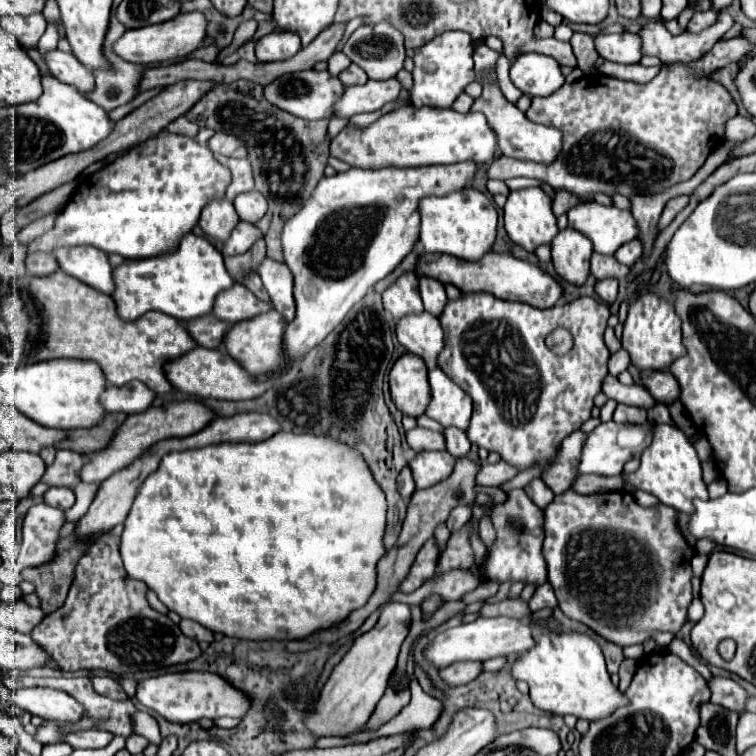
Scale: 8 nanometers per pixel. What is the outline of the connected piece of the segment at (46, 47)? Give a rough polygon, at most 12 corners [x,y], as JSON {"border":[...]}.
{"border":[[47,26],[39,40],[39,54],[53,52],[59,42],[57,28]]}

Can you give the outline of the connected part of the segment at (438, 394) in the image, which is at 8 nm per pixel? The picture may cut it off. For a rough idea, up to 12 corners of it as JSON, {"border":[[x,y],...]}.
{"border":[[439,368],[425,414],[467,432],[471,398]]}

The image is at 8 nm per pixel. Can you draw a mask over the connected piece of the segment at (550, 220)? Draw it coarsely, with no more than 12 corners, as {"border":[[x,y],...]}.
{"border":[[539,188],[513,190],[507,236],[535,252],[557,236],[551,198]]}

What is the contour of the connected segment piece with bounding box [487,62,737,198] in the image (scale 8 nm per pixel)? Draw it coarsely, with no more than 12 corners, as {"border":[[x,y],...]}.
{"border":[[663,64],[533,98],[553,164],[489,178],[637,196],[689,180],[737,116],[727,88]]}

